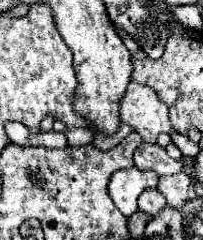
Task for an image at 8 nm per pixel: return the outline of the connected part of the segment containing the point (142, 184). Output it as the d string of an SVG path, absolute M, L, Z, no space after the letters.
M127 168L119 170L111 176L109 182L109 196L113 198L113 204L119 208L123 216L129 218L129 214L137 212L137 198L145 188L157 186L157 174L151 170L137 170Z

